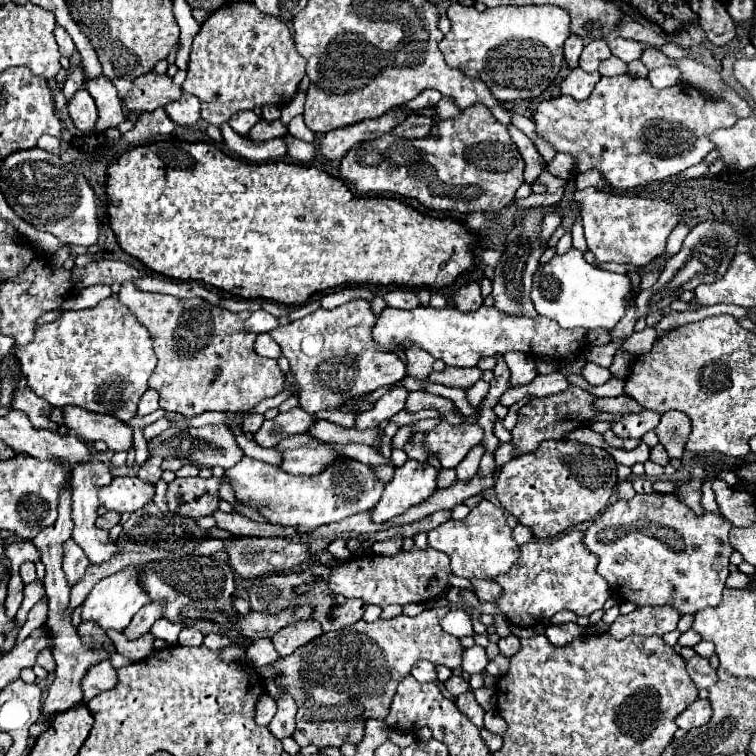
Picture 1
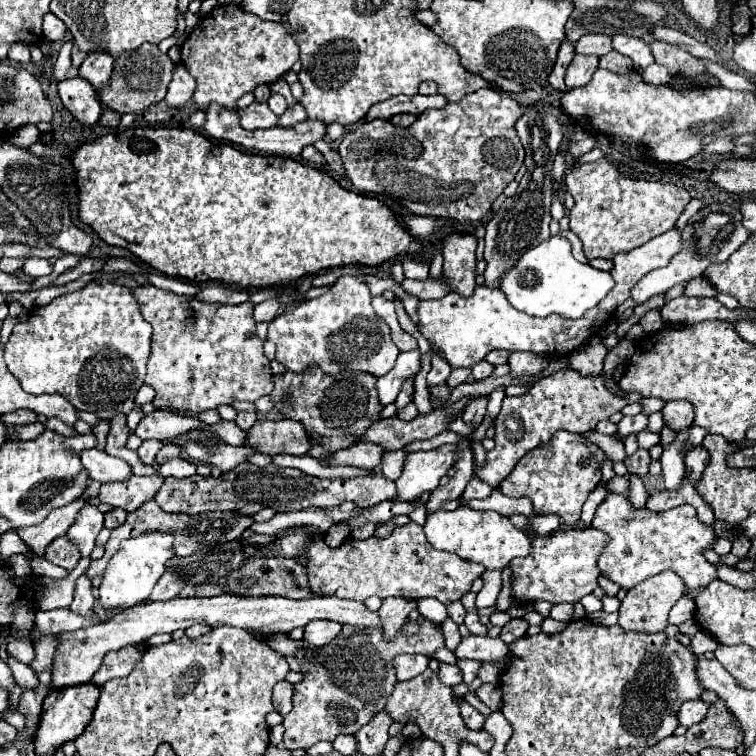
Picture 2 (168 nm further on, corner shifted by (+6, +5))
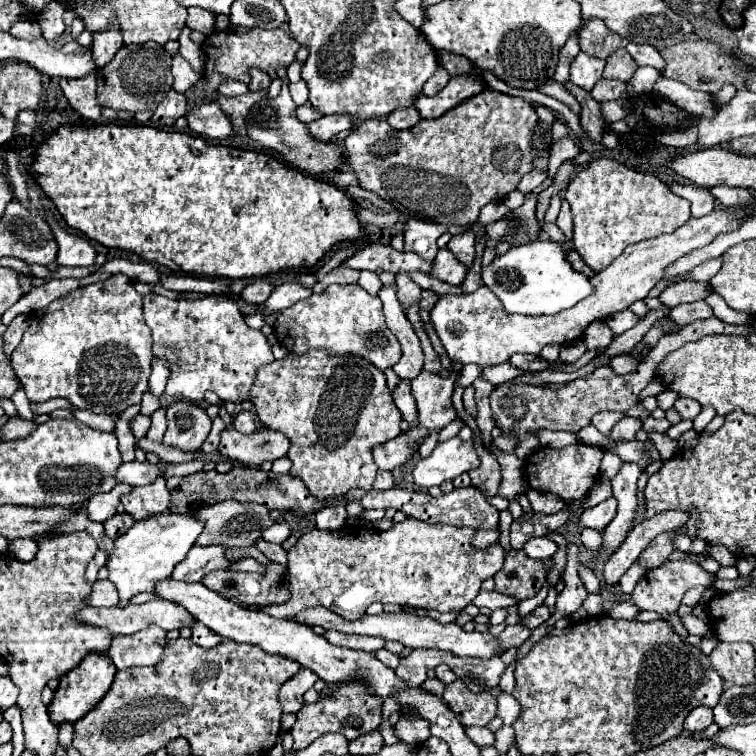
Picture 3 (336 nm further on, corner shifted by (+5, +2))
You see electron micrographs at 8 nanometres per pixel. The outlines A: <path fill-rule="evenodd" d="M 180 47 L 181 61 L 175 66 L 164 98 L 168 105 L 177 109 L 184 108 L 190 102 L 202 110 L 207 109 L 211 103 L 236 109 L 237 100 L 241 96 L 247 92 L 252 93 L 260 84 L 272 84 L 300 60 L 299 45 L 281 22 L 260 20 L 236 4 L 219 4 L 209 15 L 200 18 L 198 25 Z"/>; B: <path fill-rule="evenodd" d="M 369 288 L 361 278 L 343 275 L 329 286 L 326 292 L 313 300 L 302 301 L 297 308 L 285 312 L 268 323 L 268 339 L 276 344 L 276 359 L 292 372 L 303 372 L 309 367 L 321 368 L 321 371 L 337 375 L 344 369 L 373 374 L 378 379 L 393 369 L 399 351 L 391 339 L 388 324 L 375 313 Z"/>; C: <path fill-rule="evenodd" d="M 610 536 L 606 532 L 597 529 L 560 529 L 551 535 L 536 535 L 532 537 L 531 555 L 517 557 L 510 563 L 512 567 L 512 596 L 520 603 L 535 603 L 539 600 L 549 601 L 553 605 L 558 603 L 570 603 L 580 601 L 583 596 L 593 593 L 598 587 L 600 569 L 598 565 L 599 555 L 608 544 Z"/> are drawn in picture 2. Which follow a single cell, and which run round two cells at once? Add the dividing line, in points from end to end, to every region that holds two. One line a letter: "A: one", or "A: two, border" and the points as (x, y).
A: two, border (180, 61), (195, 81), (192, 94), (193, 101)
B: one
C: one

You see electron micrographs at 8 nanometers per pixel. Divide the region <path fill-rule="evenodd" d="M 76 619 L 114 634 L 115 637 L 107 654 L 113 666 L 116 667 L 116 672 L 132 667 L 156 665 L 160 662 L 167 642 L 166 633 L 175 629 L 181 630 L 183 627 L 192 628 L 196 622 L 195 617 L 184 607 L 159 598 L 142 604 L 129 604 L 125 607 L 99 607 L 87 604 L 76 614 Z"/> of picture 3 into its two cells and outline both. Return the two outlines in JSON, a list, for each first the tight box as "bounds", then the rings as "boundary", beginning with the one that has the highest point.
[{"bounds":[76,598,196,636],"boundary":[[[159,598],[142,604],[129,604],[125,607],[99,607],[87,604],[87,606],[82,607],[76,614],[76,619],[82,623],[87,623],[87,625],[92,625],[92,627],[110,631],[114,636],[133,635],[138,633],[138,631],[143,631],[148,626],[159,626],[167,632],[175,629],[181,630],[183,627],[192,628],[196,622],[195,617],[191,613],[188,613],[184,607]]]},{"bounds":[107,626,167,672],"boundary":[[[148,626],[133,635],[115,635],[107,654],[116,672],[159,663],[167,642],[166,633],[159,626]]]}]

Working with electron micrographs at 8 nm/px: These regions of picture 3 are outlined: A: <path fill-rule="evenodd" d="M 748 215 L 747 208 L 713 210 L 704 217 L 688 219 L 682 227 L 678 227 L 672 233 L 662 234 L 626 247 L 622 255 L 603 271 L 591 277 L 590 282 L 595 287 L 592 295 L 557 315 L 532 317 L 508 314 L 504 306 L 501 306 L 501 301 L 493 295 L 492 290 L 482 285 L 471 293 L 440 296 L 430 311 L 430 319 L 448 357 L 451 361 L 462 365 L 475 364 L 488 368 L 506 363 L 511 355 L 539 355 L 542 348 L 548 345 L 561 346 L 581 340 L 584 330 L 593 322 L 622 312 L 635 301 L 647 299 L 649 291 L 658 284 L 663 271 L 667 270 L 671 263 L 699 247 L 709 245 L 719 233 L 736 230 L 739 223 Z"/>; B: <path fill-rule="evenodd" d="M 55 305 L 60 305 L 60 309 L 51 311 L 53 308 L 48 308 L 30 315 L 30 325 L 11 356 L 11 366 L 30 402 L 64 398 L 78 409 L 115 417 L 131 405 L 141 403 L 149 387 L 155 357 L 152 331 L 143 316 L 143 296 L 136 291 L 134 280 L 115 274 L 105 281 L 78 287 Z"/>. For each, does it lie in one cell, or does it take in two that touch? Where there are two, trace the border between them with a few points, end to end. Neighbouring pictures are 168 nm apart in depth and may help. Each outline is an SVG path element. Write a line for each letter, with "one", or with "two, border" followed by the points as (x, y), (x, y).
A: one
B: one

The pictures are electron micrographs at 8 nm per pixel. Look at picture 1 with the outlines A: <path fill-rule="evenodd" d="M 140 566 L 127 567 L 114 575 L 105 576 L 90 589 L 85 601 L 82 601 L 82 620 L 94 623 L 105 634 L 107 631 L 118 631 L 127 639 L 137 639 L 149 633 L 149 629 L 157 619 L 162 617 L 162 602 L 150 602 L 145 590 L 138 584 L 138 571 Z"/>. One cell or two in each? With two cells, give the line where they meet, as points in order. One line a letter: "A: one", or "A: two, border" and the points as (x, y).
A: two, border (149, 602), (132, 617), (122, 632)

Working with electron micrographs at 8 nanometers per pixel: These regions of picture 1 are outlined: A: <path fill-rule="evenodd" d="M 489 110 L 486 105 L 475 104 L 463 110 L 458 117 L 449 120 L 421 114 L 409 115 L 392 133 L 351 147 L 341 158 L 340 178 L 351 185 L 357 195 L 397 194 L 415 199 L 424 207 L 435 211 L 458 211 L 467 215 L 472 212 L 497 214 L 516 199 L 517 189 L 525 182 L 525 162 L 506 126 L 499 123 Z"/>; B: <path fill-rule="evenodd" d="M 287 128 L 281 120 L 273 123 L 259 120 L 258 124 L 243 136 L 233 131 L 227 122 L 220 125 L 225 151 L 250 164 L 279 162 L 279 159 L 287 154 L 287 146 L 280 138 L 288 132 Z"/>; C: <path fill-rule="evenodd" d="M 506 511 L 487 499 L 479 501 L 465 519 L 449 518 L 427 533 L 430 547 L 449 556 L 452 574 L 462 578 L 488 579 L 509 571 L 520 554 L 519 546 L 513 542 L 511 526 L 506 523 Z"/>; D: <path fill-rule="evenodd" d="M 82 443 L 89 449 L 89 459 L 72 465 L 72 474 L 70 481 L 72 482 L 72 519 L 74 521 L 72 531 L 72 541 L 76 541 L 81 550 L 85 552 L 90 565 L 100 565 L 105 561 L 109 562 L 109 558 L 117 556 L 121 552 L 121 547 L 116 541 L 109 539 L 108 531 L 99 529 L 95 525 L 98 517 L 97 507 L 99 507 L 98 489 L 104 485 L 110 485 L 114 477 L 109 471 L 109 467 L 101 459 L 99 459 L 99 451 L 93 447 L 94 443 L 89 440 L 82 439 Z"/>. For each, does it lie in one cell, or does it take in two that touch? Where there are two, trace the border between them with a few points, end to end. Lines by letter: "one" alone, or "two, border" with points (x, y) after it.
A: two, border (435, 117), (429, 133), (423, 137), (403, 138), (394, 135), (392, 132)
B: two, border (245, 136), (256, 141), (274, 137), (279, 138)
C: one
D: one

